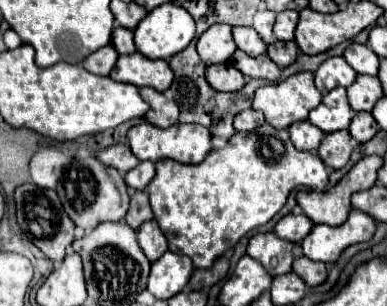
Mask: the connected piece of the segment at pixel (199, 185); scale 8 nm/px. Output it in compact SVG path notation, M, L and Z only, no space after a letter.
M263 124L253 132L235 132L223 148L211 150L199 164L187 166L175 160L159 160L155 168L155 178L147 186L155 220L169 242L169 250L189 256L197 268L213 266L215 258L233 248L247 232L267 224L285 206L287 196L295 186L325 190L329 180L325 164L317 154L297 150L285 128L277 130L269 124Z

